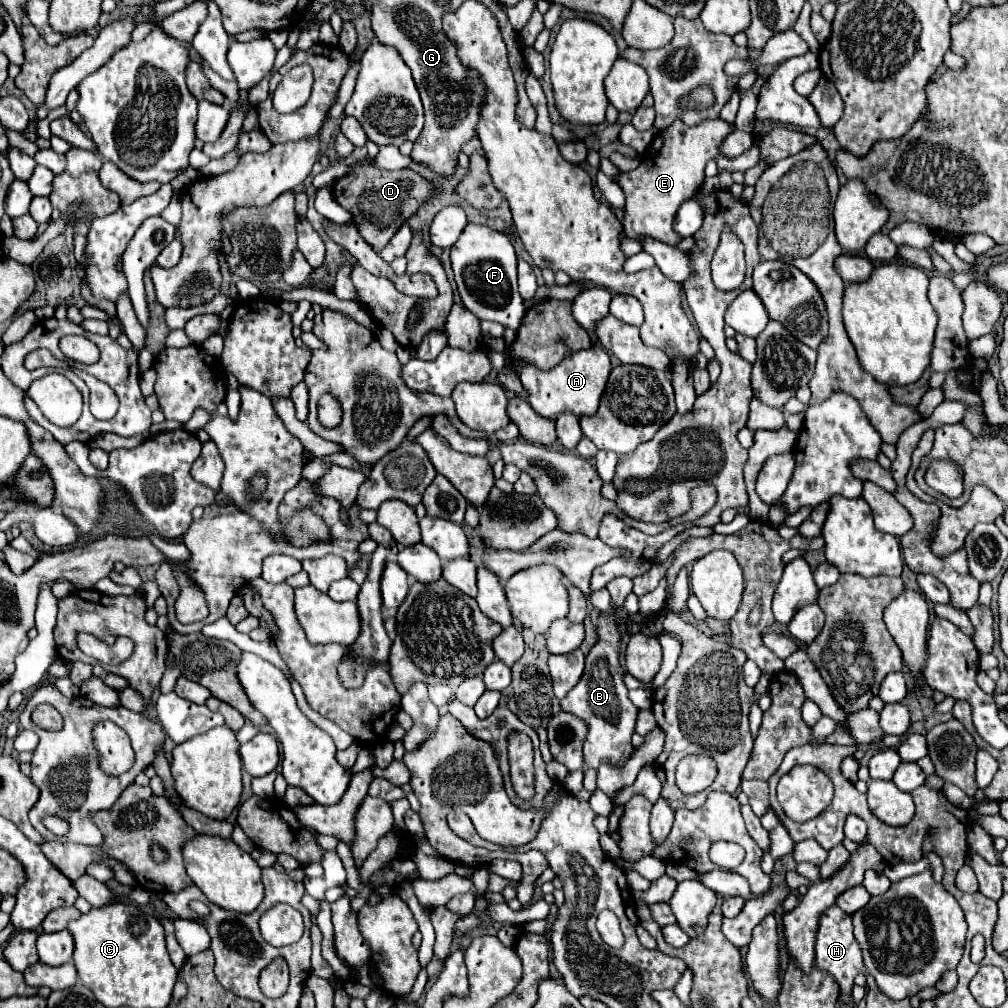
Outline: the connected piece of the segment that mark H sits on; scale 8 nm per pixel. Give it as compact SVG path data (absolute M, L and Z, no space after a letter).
M832 905L822 917L820 917L820 929L816 933L816 965L830 973L838 985L840 985L840 999L842 1001L852 1001L852 985L854 977L864 971L862 963L862 951L858 941L852 935L852 917L846 915L840 907Z

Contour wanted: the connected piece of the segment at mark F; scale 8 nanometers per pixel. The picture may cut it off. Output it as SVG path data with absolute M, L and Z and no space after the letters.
M468 223L464 233L452 247L450 259L464 307L478 315L478 319L496 321L516 331L522 323L526 309L522 305L522 297L516 285L516 253L508 235L494 231L486 225Z

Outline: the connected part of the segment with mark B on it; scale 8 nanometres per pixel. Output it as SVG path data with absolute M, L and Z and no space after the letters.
M616 577L606 585L606 589L610 591L612 605L608 611L600 613L598 629L596 629L598 641L592 645L590 653L586 655L586 669L584 669L582 679L566 695L566 699L560 701L564 711L572 711L574 715L582 717L590 725L586 741L584 741L584 761L592 769L598 769L598 765L604 759L616 765L622 765L628 759L628 755L632 755L634 747L630 739L632 739L636 715L638 715L638 709L628 699L628 689L624 685L624 669L618 659L618 651L622 643L620 625L628 621L628 613L624 611L622 603L632 593L632 581L628 577Z

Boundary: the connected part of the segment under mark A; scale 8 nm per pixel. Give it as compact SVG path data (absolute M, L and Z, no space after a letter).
M594 345L586 351L578 351L572 357L558 363L558 367L550 371L540 371L536 367L520 367L520 381L528 391L528 403L544 417L558 417L560 413L576 413L582 415L594 415L598 411L598 403L602 397L602 391L606 387L608 375L612 371L608 353Z

